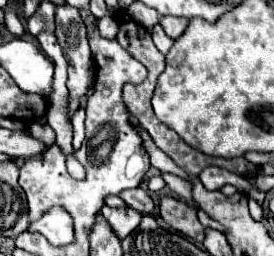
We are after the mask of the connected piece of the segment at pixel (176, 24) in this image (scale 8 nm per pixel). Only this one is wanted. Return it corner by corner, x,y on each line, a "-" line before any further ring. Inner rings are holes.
161,17
161,27
165,29
165,33
171,37
171,39
177,39
183,35
183,31
187,29
187,19
181,19
181,17

